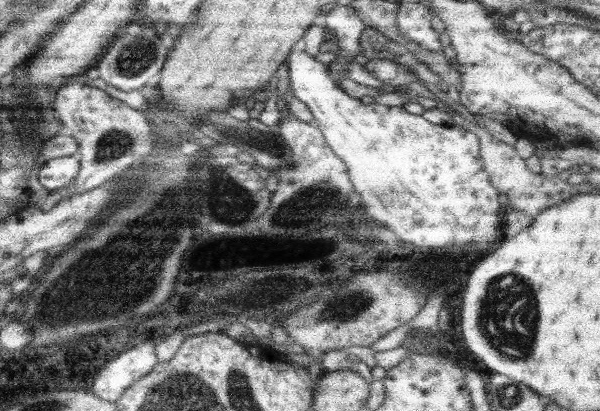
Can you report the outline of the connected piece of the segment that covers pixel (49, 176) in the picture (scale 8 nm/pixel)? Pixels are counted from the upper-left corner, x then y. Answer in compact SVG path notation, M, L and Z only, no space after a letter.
M76 155L48 159L38 169L38 184L45 190L54 191L69 186L78 172Z

